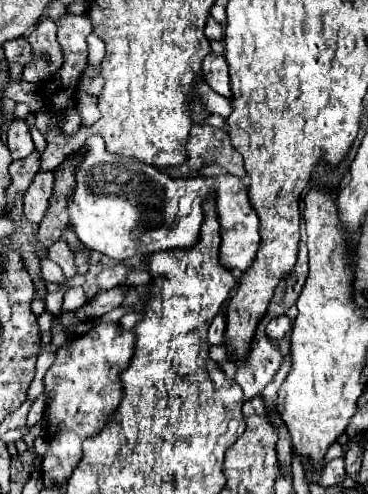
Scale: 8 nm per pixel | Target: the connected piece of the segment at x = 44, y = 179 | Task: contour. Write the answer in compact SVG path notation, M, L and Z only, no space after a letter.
M39 171L31 183L31 187L25 191L23 197L23 207L25 207L25 217L33 223L41 223L49 199L53 195L53 185L55 185L55 173L53 171Z

